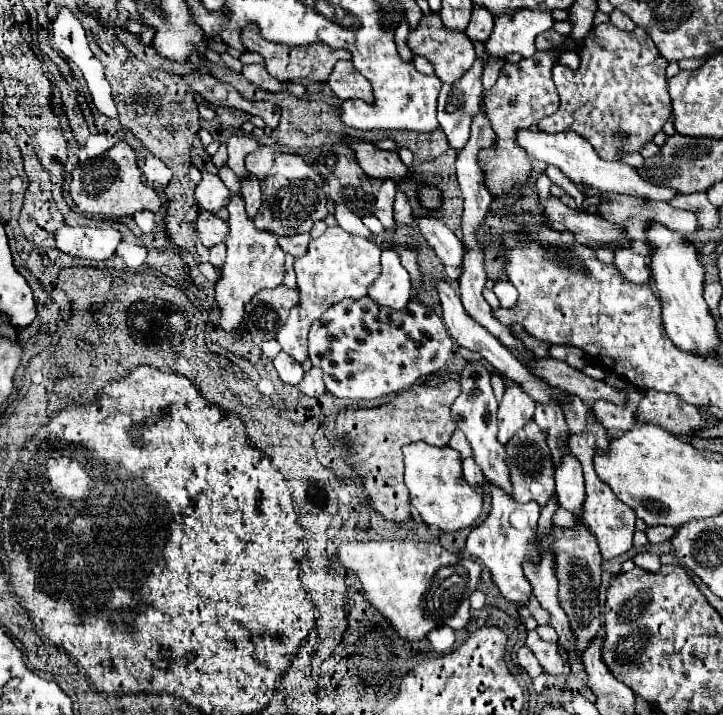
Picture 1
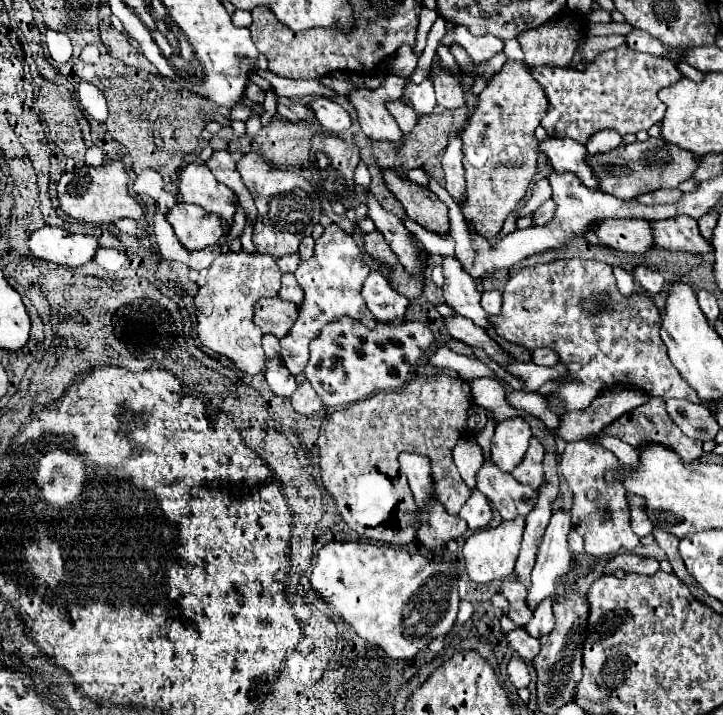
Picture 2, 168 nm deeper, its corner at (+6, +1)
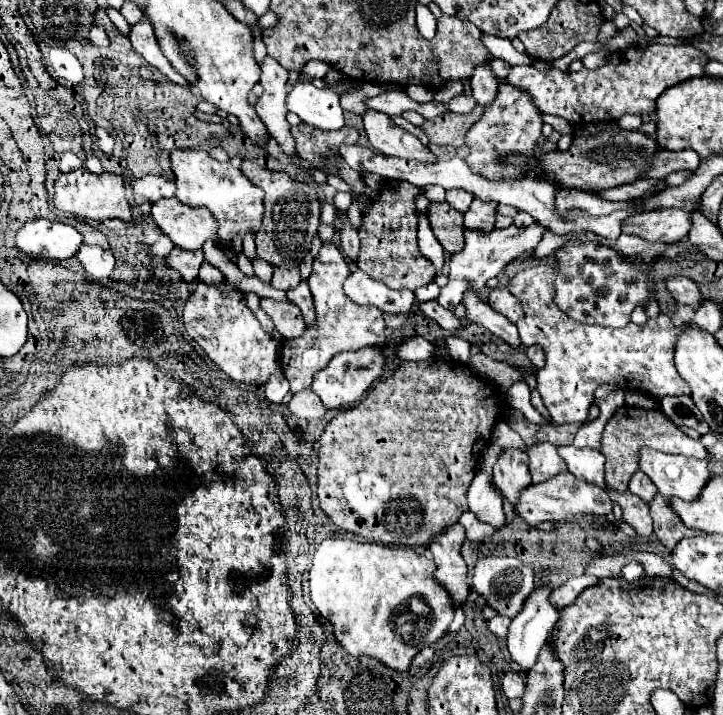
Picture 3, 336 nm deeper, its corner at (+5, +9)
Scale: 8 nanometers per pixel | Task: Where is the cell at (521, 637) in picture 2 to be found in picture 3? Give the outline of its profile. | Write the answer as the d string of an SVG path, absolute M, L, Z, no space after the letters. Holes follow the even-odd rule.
M495 616L487 624L489 624L489 630L493 634L497 634L499 638L507 638L507 628L511 624L511 618L507 618L507 616Z

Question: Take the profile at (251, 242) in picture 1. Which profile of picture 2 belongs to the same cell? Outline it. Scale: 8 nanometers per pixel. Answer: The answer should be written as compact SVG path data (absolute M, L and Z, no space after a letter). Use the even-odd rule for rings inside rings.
M228 252L228 254L220 254L210 270L208 270L208 276L206 276L206 284L198 290L198 294L194 296L194 306L196 306L196 334L202 342L202 346L208 346L210 350L226 356L234 368L238 368L240 372L244 374L250 374L250 376L256 376L260 372L266 370L266 354L262 350L262 336L264 332L254 324L254 304L264 298L264 296L278 296L280 292L280 270L276 266L276 260L272 256L266 256L266 254L246 254L246 252L240 252L240 254L234 254L234 252Z

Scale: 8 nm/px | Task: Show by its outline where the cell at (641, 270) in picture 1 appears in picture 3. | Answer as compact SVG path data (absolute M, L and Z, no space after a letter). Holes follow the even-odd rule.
M669 276L669 278L665 278L665 286L679 304L687 304L691 308L697 308L699 300L703 298L701 292L697 290L695 282L685 276Z

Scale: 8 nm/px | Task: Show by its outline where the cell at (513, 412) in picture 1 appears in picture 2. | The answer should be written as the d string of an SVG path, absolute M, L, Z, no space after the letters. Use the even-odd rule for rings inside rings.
M522 418L498 422L492 438L492 462L506 474L510 474L526 456L530 442L530 424Z

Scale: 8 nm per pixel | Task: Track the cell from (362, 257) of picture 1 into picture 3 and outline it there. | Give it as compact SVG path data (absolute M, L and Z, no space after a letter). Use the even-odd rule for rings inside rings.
M327 240L323 242L317 258L313 260L313 270L309 276L309 288L315 302L315 324L307 326L305 332L297 338L285 340L285 348L281 350L281 368L291 384L291 392L299 392L311 386L313 374L327 366L331 356L341 350L359 350L371 344L385 344L385 322L383 312L375 306L359 306L343 292L343 282L351 274L351 262L343 256L341 248Z

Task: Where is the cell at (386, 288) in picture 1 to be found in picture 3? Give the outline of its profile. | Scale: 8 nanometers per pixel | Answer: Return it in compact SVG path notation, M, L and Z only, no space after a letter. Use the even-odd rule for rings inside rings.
M361 270L351 272L351 276L343 284L343 290L351 300L355 300L355 304L369 304L385 314L407 314L415 302L413 292L391 290L383 282L373 280Z

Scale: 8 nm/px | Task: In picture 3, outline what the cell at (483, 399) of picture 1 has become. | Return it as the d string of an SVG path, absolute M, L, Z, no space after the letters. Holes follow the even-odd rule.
M559 474L551 480L545 480L541 484L529 484L519 492L519 500L515 502L515 514L519 514L527 524L537 526L539 522L557 522L557 520L571 520L571 516L579 514L591 514L593 518L605 516L611 512L613 502L607 494L607 490L587 484L583 480L577 480L573 474Z

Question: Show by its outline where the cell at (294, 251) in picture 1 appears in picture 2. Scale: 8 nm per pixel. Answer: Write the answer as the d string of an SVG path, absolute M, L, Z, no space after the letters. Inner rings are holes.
M290 254L290 256L278 258L278 268L280 268L282 274L284 274L284 272L296 272L298 264L300 264L300 256L298 256L298 254Z

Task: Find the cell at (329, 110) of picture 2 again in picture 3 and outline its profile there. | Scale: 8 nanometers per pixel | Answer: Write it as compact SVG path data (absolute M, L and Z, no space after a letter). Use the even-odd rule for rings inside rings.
M297 82L293 86L287 98L287 110L315 128L339 130L345 126L339 96L331 90L317 88L311 82Z

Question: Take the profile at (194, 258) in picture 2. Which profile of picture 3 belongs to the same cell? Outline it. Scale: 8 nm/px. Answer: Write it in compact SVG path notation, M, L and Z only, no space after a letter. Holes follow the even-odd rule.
M175 248L169 256L167 256L169 266L173 266L185 280L195 280L199 274L199 266L203 262L203 250L181 250Z

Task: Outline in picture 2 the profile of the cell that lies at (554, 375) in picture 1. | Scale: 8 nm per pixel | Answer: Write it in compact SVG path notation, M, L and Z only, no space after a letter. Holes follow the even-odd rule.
M448 316L448 318L444 318L444 326L452 338L456 338L472 348L482 348L486 354L494 356L494 360L498 360L500 364L506 364L512 360L482 328L474 326L472 320L466 320L462 316Z

